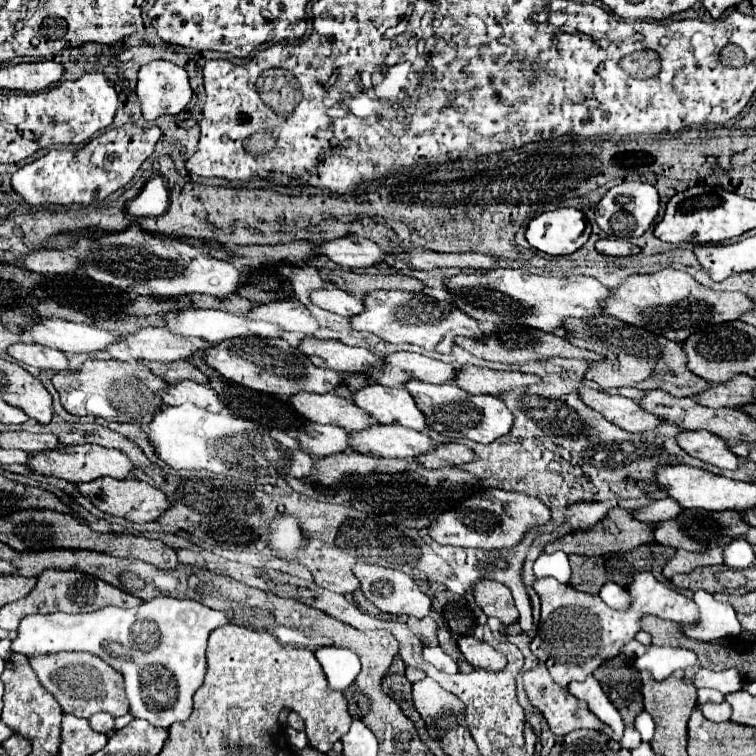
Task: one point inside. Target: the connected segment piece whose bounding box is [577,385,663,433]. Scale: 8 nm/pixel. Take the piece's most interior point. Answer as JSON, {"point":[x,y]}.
{"point":[625,413]}

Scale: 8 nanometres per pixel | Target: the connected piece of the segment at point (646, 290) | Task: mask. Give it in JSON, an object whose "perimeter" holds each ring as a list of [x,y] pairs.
{"perimeter":[[[661,269],[647,275],[631,275],[619,287],[609,291],[609,297],[601,301],[603,311],[607,315],[617,317],[629,325],[647,329],[655,335],[667,337],[669,341],[683,343],[687,335],[701,331],[715,323],[735,321],[747,307],[751,307],[751,299],[743,293],[729,291],[713,291],[697,283],[689,273],[677,269]]]}

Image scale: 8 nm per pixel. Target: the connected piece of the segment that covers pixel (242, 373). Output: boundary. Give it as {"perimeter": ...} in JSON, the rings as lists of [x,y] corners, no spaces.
{"perimeter":[[[237,337],[227,339],[205,349],[205,361],[225,379],[245,385],[249,389],[289,397],[295,391],[309,393],[331,393],[341,383],[341,375],[333,369],[315,367],[299,349],[291,347],[285,339],[263,339],[263,337]]]}

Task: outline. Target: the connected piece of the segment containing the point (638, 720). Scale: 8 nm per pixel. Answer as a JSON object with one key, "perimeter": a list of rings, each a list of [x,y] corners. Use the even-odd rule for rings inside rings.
{"perimeter":[[[643,711],[643,715],[639,715],[639,717],[635,717],[635,729],[641,733],[643,741],[651,741],[653,731],[655,731],[655,723],[647,711]]]}

